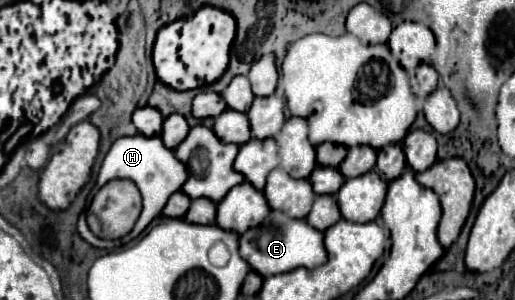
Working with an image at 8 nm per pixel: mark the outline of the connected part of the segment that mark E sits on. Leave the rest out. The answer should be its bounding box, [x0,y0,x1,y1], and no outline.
[240,213,324,277]

